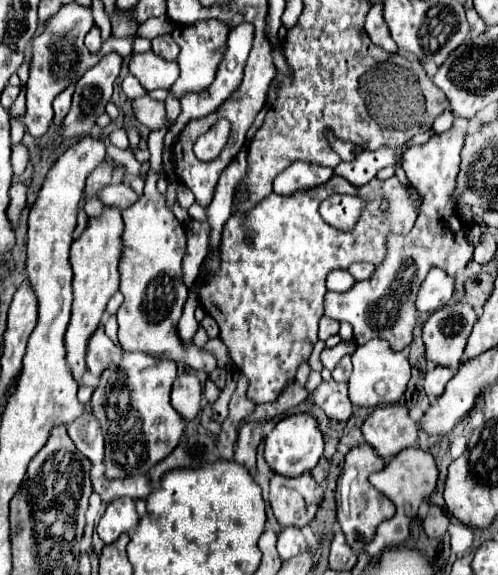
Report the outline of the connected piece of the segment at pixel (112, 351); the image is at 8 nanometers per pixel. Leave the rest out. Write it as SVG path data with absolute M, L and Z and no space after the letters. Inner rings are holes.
M100 324L98 330L92 334L88 342L88 352L86 352L86 366L94 376L100 376L108 364L116 362L120 358L120 352L116 352L116 344L104 334L104 326Z

